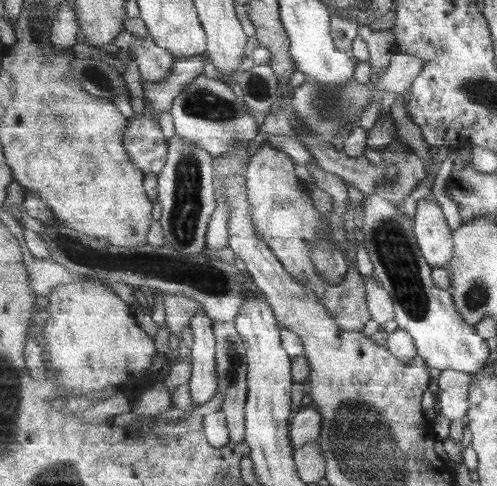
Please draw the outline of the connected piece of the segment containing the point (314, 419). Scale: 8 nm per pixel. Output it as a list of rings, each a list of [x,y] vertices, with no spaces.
[[[314,405],[305,406],[300,411],[294,412],[290,422],[291,446],[294,450],[320,440],[322,423],[323,415]]]

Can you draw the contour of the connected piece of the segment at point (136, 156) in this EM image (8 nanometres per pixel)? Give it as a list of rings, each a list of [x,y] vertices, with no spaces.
[[[134,115],[128,120],[124,138],[127,152],[139,170],[146,175],[158,175],[164,170],[170,145],[155,118]]]

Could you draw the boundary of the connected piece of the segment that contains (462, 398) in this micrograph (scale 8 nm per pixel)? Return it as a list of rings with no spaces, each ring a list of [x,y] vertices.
[[[453,369],[442,370],[437,379],[439,413],[451,422],[468,417],[469,389],[474,380],[473,374]]]

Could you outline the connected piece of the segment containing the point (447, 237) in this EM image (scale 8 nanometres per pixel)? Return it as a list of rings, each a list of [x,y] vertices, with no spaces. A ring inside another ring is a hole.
[[[434,198],[417,202],[414,229],[423,256],[430,265],[446,267],[454,257],[454,232]]]

